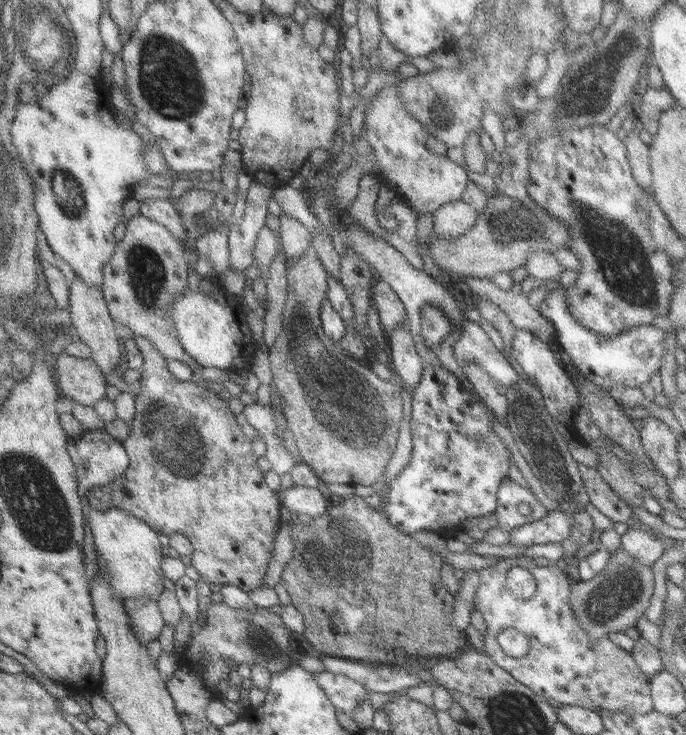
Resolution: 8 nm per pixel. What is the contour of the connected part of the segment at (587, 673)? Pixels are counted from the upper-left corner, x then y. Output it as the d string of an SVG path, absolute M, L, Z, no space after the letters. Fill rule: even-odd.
M527 557L499 558L490 567L478 570L478 584L474 594L472 606L481 614L485 624L483 634L483 648L487 650L487 657L498 668L507 672L513 680L526 686L535 694L549 698L560 705L579 706L592 710L606 710L609 713L623 713L627 716L645 715L652 711L650 686L648 678L637 669L631 654L621 650L607 637L599 641L589 641L585 631L575 623L573 613L569 609L570 581L559 563L549 563L544 567L535 565L533 559ZM513 566L519 566L530 572L535 580L534 594L525 600L514 597L506 589L505 575ZM502 629L515 630L527 638L528 650L521 658L507 657L498 647L494 646L495 636Z

